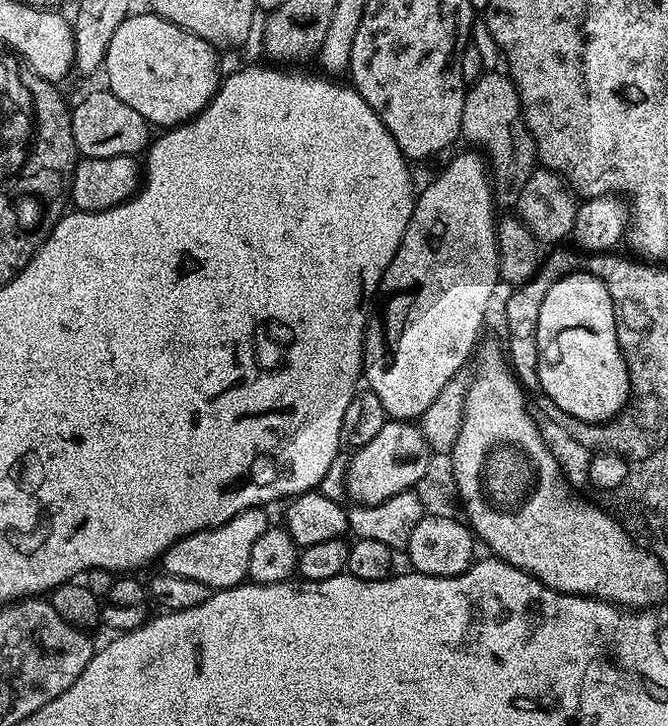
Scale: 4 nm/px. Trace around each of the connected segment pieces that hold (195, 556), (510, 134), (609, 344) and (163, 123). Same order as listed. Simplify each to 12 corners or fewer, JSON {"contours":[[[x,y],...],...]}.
{"contours":[[[247,508],[164,551],[163,571],[209,590],[248,580],[270,520]],[[511,76],[465,91],[460,135],[486,157],[497,205],[538,161]],[[588,272],[538,310],[539,391],[603,424],[630,399],[616,303]],[[151,11],[114,30],[106,88],[149,125],[220,88],[216,45]]]}

